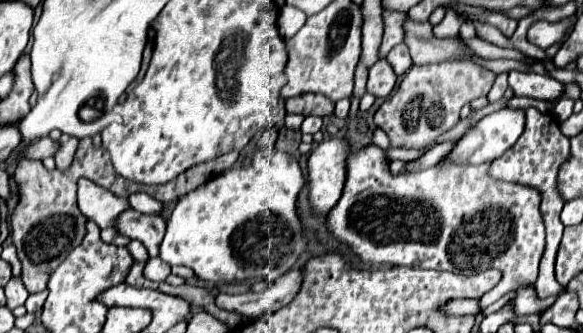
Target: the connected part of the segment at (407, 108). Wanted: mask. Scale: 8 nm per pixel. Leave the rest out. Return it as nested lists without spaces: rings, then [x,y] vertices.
[[[463,59],[419,67],[413,65],[405,73],[399,89],[389,95],[389,99],[385,99],[385,103],[377,109],[375,125],[387,133],[391,145],[395,147],[425,149],[441,133],[459,123],[459,113],[463,105],[488,94],[495,78],[496,74],[489,69]]]

